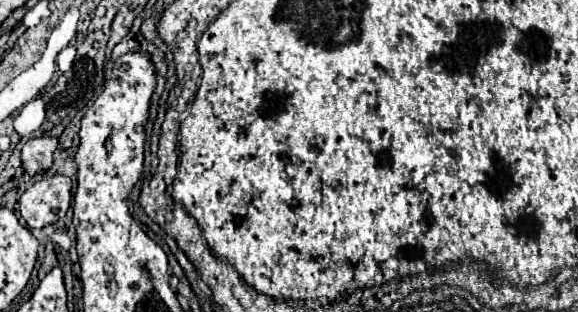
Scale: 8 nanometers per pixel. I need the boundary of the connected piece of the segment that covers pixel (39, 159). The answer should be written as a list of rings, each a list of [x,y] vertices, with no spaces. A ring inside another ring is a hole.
[[[39,137],[31,139],[25,143],[21,149],[21,161],[23,169],[27,175],[37,175],[39,171],[45,171],[53,163],[53,151],[57,149],[57,139],[55,137]]]

